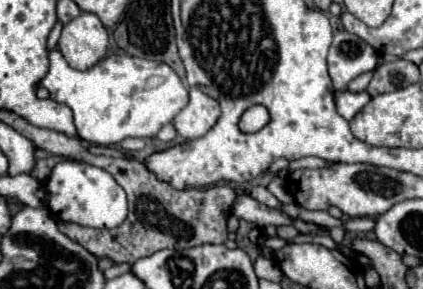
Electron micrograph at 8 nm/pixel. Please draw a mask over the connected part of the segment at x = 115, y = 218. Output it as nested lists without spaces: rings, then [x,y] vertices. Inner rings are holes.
[[[60,161],[50,171],[46,183],[46,205],[52,215],[56,215],[62,221],[74,221],[78,225],[86,227],[118,227],[124,223],[128,213],[128,201],[122,187],[116,183],[116,179],[94,165],[86,165],[80,161]]]

